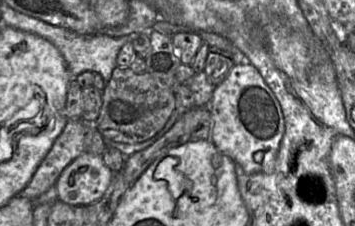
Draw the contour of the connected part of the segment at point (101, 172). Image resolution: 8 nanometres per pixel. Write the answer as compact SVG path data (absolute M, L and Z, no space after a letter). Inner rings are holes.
M84 151L58 177L58 200L72 206L93 204L106 196L114 175L102 156Z

